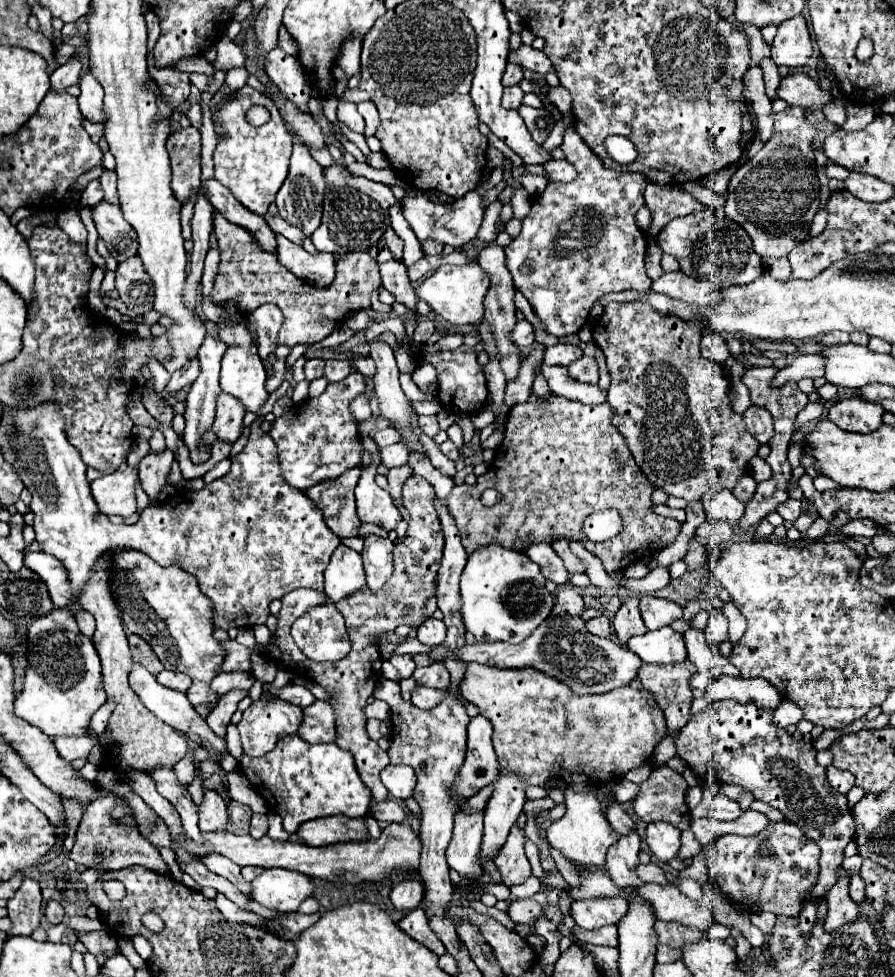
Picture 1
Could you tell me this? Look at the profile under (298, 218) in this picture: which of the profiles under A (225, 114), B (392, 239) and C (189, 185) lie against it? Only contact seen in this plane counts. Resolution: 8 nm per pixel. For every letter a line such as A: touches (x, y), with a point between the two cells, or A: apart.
A: touches (288, 168)
B: apart
C: apart

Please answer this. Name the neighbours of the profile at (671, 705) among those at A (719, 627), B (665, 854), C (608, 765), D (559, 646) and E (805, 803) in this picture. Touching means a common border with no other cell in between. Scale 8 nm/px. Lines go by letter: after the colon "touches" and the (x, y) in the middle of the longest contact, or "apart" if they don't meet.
A: apart
B: apart
C: touches (661, 711)
D: touches (639, 671)
E: touches (684, 726)

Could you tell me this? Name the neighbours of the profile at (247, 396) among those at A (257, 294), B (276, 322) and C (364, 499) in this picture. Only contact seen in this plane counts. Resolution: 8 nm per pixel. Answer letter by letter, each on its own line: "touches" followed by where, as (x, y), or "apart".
A: touches (235, 306)
B: touches (254, 339)
C: apart

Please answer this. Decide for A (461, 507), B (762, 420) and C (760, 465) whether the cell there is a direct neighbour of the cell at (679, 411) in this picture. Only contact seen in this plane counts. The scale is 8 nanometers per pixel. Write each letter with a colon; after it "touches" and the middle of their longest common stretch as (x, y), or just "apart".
A: touches (628, 446)
B: touches (749, 431)
C: touches (749, 463)

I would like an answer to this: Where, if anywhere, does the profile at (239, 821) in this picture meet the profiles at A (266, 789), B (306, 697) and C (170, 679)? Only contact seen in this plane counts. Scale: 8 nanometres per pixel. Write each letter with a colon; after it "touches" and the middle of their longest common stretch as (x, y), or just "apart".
A: apart
B: apart
C: apart

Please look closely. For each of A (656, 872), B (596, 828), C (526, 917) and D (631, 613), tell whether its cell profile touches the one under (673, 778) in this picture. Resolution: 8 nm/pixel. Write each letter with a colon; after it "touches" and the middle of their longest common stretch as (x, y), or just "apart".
A: apart
B: apart
C: apart
D: apart

